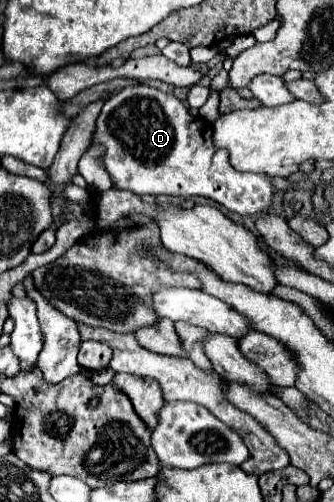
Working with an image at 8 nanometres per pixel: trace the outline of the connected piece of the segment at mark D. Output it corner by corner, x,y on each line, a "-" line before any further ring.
143,84
143,86
127,86
115,92
107,100
107,104
103,106
97,118
95,140
107,148
103,162
107,166
107,172
115,188
131,190
135,194
153,194
153,196
159,196
159,194
179,196
179,198
203,196
241,216
257,216
257,214
267,212
277,190
271,184
271,178
261,176
261,174
237,172
229,164
227,150
219,150
213,146
211,134
213,134
211,124
207,124
201,118
191,116
185,104
177,96
165,94
157,88

